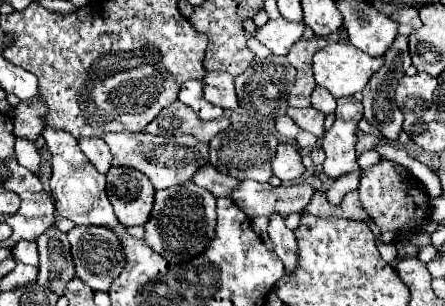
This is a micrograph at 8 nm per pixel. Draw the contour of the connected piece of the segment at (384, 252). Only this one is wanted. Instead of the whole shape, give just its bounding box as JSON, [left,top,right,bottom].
[371,226,398,263]

